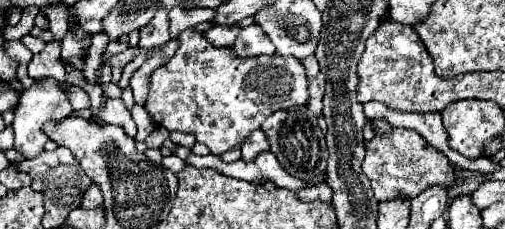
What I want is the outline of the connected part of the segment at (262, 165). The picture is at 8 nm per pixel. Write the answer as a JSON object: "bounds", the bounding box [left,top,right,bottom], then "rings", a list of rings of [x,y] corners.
{"bounds":[185,152,307,192],"rings":[[[271,152],[259,154],[259,158],[245,162],[245,160],[237,160],[237,162],[223,162],[219,156],[215,154],[207,154],[207,156],[197,156],[191,154],[185,162],[197,166],[197,168],[213,168],[219,174],[237,178],[237,180],[247,180],[247,182],[255,182],[255,184],[265,184],[265,182],[273,182],[279,188],[287,188],[291,192],[307,186],[303,180],[287,174],[281,164],[277,162],[277,158]]]}

